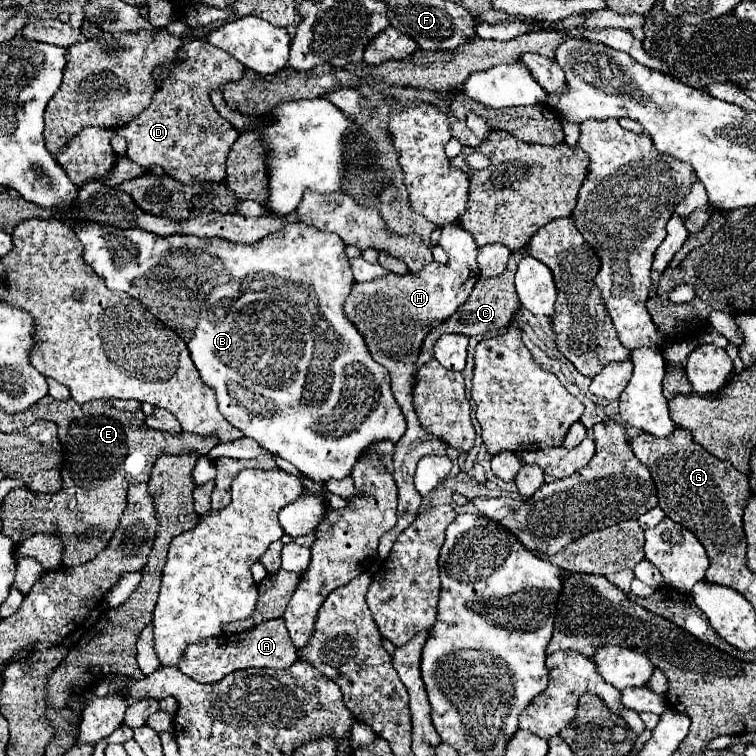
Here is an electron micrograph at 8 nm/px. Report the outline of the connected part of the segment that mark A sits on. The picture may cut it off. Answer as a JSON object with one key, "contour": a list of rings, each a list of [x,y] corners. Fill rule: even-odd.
{"contour":[[[270,619],[264,623],[258,623],[256,627],[242,631],[242,633],[222,633],[216,639],[210,639],[208,643],[192,643],[184,651],[184,659],[180,661],[180,671],[188,675],[190,679],[198,683],[218,683],[228,673],[234,673],[238,669],[248,667],[270,667],[270,669],[286,669],[298,661],[296,647],[292,647],[292,639],[288,639],[288,629],[284,625],[284,619]]]}

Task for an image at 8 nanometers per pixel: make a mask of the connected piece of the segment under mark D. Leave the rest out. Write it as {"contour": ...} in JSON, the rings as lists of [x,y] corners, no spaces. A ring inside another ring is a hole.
{"contour":[[[200,39],[186,41],[180,55],[184,55],[184,59],[180,59],[180,63],[172,67],[168,79],[160,83],[152,103],[132,119],[132,123],[120,127],[128,141],[126,155],[146,169],[162,167],[166,175],[180,183],[216,183],[224,179],[224,161],[239,132],[216,113],[208,95],[228,81],[238,81],[244,73],[244,65],[226,51]]]}

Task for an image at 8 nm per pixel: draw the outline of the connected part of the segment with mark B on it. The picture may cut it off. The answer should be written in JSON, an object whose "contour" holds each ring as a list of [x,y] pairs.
{"contour":[[[74,221],[72,229],[84,247],[84,253],[82,253],[84,261],[104,279],[108,289],[124,291],[130,297],[138,299],[152,315],[156,315],[164,325],[168,325],[174,333],[178,333],[184,339],[184,343],[188,345],[192,363],[196,365],[204,385],[208,385],[214,391],[214,395],[218,399],[218,411],[224,415],[224,419],[230,425],[234,425],[236,429],[240,429],[246,437],[258,441],[258,445],[268,449],[272,455],[296,465],[296,469],[310,481],[324,487],[330,479],[344,479],[346,475],[350,475],[356,459],[360,457],[360,453],[366,447],[370,447],[376,441],[384,441],[384,439],[398,441],[404,435],[406,421],[404,421],[404,415],[390,391],[390,375],[382,365],[378,365],[372,359],[372,355],[368,353],[368,349],[364,345],[362,335],[346,319],[344,309],[342,309],[344,299],[348,297],[348,293],[352,289],[354,277],[352,277],[352,271],[348,265],[348,257],[344,253],[344,243],[338,235],[320,233],[318,229],[308,227],[308,225],[286,225],[282,231],[268,235],[254,245],[242,245],[242,243],[224,241],[220,237],[212,237],[212,239],[200,239],[194,235],[160,237],[160,235],[148,233],[144,229],[116,229],[116,227],[108,227],[108,225],[96,225],[90,221],[88,223]]]}

